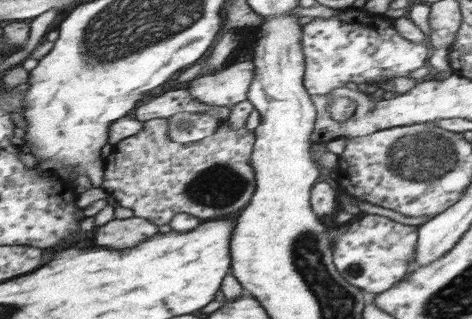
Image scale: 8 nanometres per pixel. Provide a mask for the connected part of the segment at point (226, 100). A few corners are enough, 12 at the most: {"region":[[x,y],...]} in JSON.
{"region":[[255,63],[200,74],[186,91],[232,107],[246,99]]}

